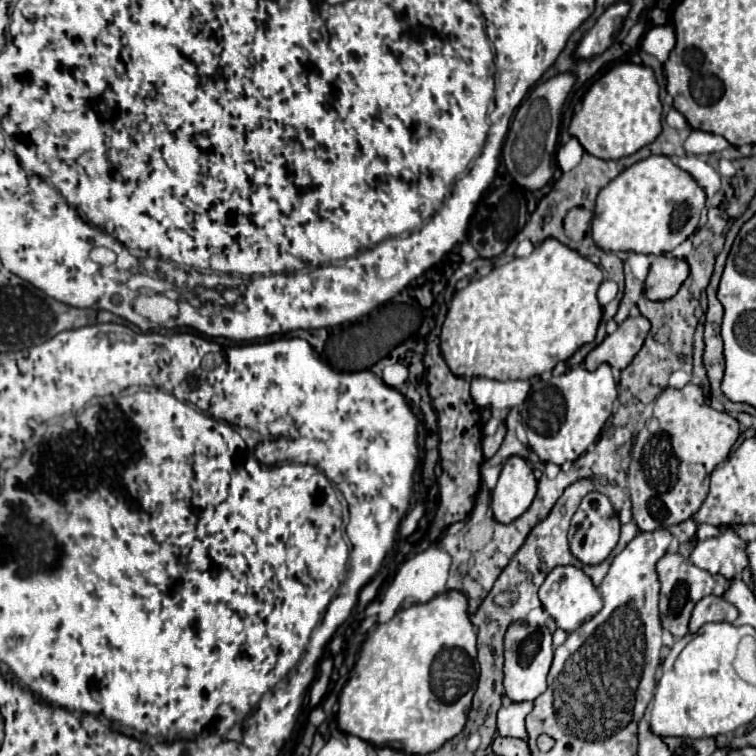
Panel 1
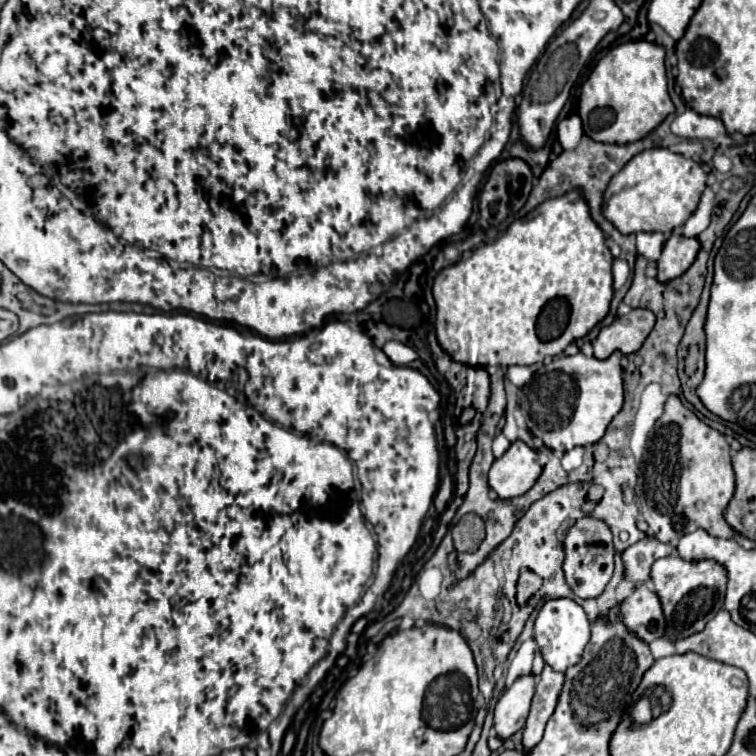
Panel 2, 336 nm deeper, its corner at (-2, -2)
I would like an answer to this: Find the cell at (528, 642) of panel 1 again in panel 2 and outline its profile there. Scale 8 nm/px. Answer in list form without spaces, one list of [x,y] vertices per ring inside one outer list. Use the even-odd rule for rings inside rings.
[[[533,672],[519,676],[511,688],[507,688],[495,704],[495,730],[499,738],[511,738],[523,728],[529,706],[535,694],[537,676]]]

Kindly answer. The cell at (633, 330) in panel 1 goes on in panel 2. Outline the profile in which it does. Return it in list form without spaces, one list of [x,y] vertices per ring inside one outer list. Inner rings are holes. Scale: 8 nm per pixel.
[[[635,308],[631,314],[621,316],[613,324],[601,328],[597,340],[593,342],[595,358],[605,360],[615,350],[623,352],[625,356],[639,352],[653,326],[655,314],[645,308]]]

